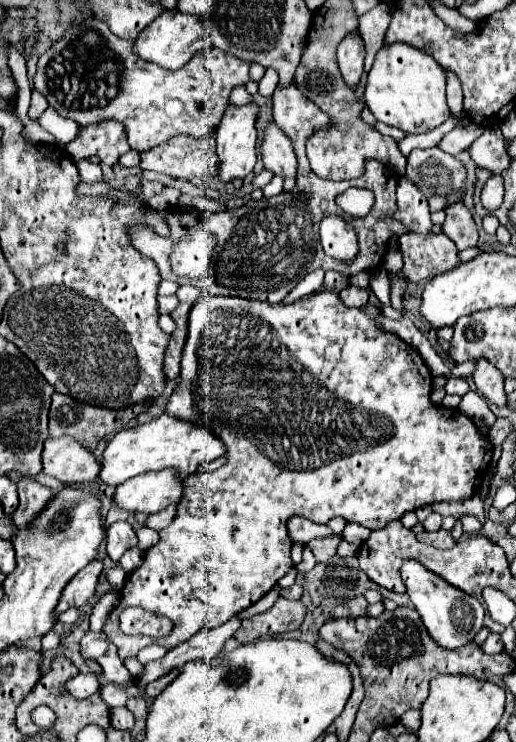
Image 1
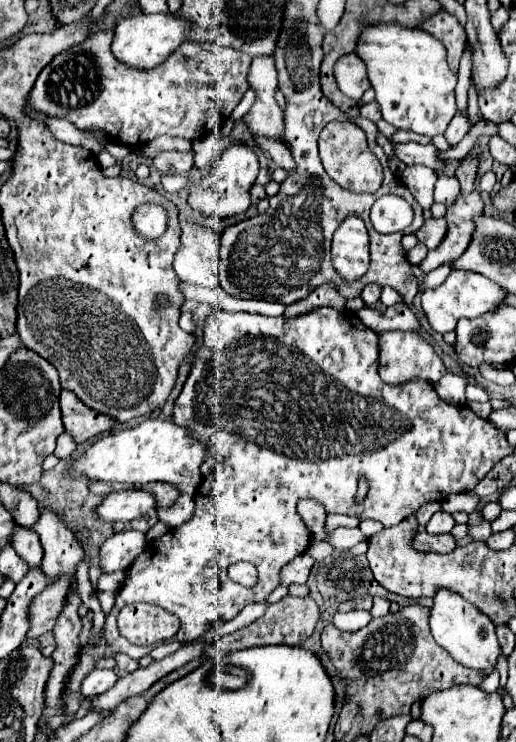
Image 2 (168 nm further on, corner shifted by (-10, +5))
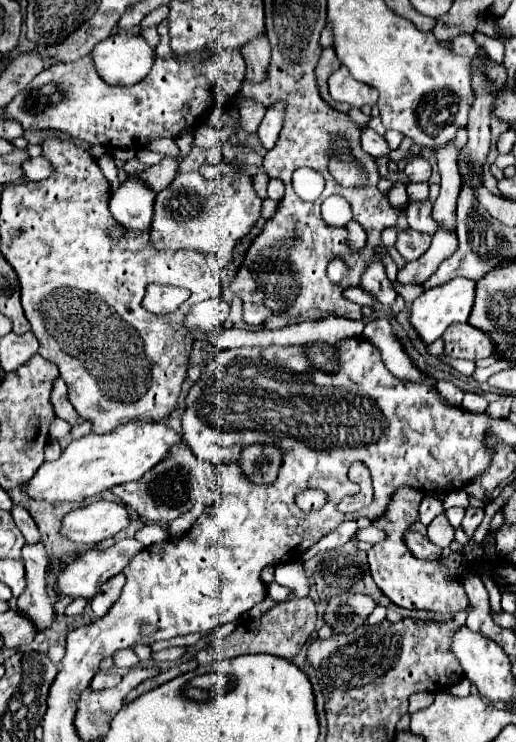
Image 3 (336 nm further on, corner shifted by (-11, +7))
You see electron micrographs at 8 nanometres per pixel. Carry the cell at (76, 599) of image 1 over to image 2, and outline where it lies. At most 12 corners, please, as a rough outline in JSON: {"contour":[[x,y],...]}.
{"contour":[[59,578],[31,602],[27,638],[51,632],[71,592]]}

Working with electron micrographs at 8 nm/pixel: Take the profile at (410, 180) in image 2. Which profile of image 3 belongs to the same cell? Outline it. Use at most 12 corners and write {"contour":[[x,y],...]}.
{"contour":[[410,158],[404,174],[410,182],[428,182],[428,160]]}

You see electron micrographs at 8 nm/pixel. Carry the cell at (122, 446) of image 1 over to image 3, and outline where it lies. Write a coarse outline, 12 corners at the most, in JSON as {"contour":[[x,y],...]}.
{"contour":[[128,422],[72,440],[22,488],[82,502],[142,478],[180,436]]}

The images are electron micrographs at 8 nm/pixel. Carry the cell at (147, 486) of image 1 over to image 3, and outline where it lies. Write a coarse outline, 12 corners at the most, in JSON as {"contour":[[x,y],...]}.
{"contour":[[98,500],[68,512],[60,532],[98,544],[124,530],[124,504]]}

